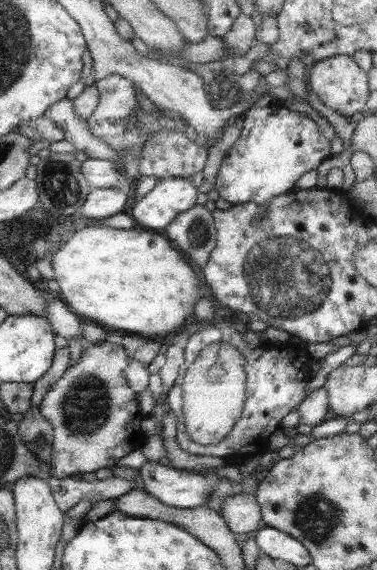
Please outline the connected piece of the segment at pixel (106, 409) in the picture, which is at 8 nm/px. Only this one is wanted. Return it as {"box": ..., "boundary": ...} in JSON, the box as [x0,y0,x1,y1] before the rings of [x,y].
{"box":[38,340,145,479],"boundary":[[[105,340],[99,344],[85,343],[77,362],[69,366],[61,378],[44,394],[38,410],[52,426],[52,451],[47,462],[51,477],[63,479],[76,473],[80,475],[95,473],[99,468],[114,466],[121,456],[143,446],[145,436],[141,432],[139,422],[145,416],[139,414],[137,400],[123,378],[127,358],[126,351],[117,344]]]}

